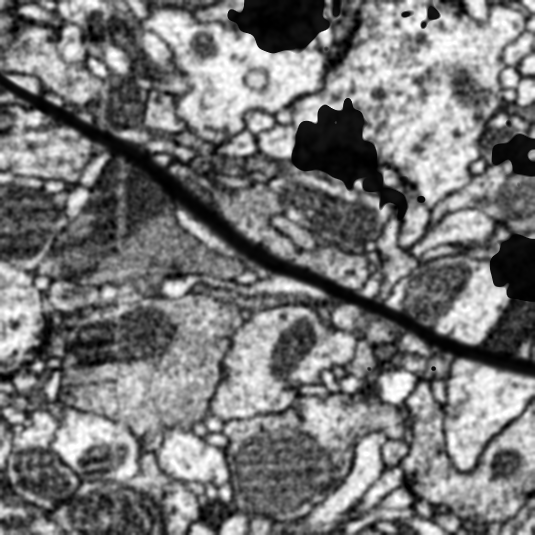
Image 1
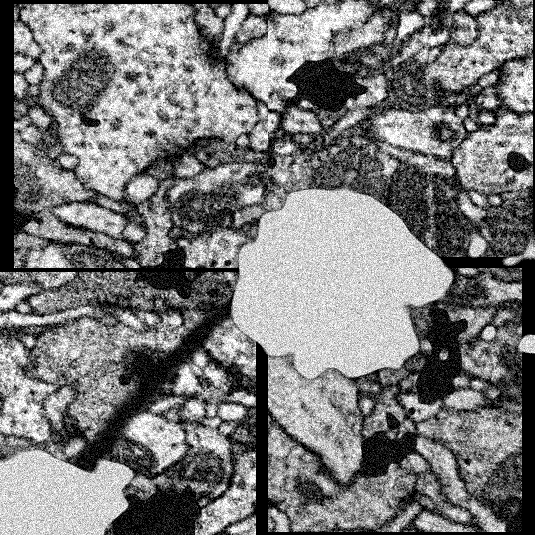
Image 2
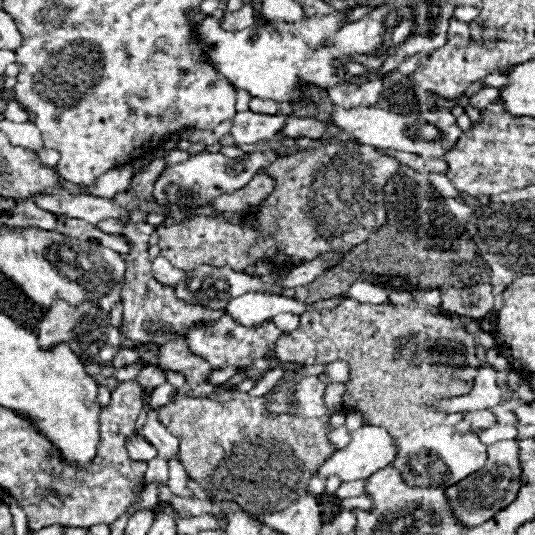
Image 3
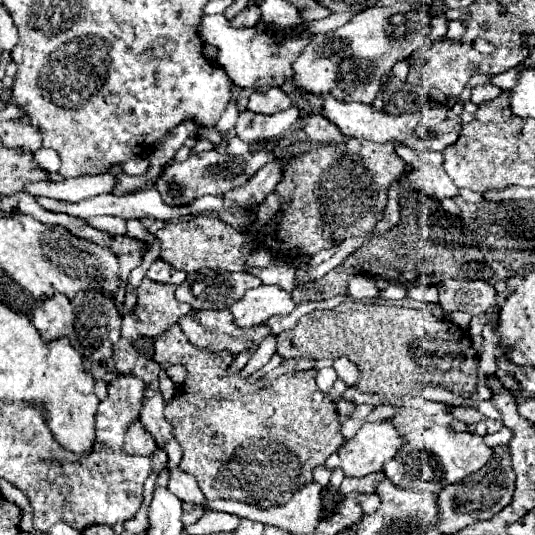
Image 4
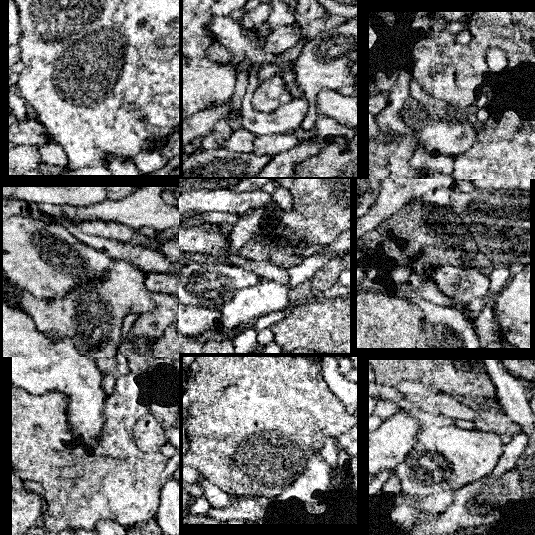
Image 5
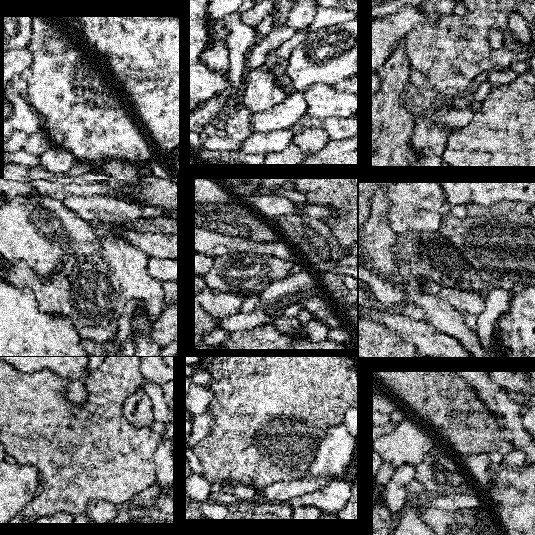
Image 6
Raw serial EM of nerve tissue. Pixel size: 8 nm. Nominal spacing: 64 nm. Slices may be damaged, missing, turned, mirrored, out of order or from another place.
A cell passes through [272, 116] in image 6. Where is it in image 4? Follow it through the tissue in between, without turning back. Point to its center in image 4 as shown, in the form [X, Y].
[251, 126]

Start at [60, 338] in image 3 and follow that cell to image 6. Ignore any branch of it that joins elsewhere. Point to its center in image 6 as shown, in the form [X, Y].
[92, 291]

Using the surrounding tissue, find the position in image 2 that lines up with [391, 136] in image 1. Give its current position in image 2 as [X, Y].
[156, 131]

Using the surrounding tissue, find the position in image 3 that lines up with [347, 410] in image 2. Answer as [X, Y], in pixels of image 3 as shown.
[85, 408]

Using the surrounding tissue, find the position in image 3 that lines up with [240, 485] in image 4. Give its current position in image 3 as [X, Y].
[240, 485]

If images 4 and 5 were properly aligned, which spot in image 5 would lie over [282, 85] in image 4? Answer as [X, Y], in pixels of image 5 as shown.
[287, 83]

